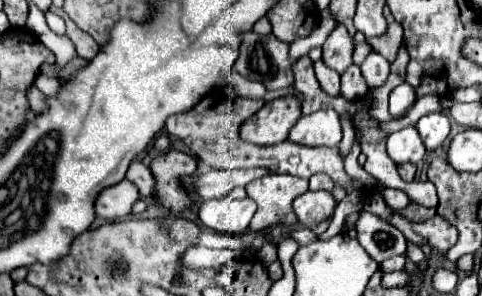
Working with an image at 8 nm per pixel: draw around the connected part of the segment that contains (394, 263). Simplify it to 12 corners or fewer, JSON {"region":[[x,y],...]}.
{"region":[[406,256],[388,258],[380,264],[382,272],[402,270],[406,264]]}

